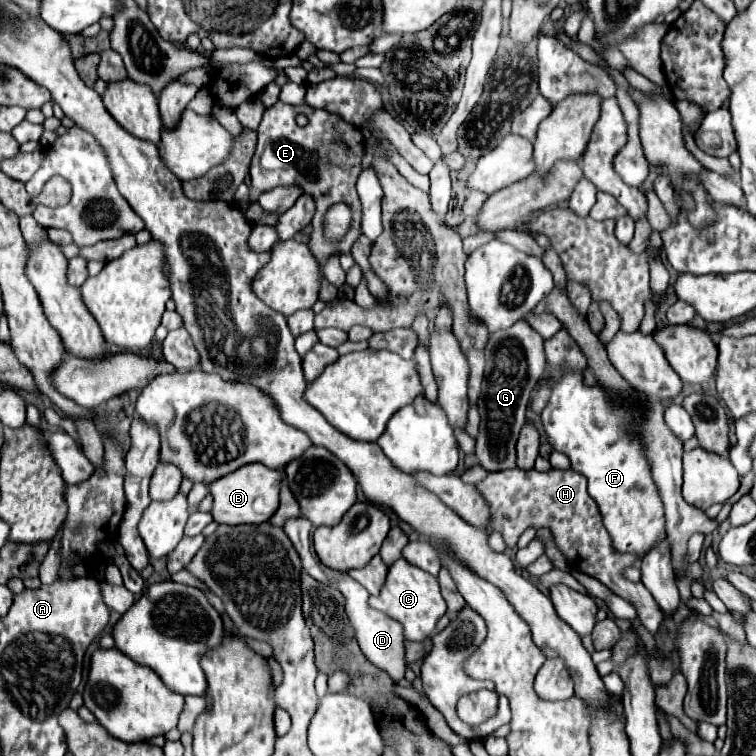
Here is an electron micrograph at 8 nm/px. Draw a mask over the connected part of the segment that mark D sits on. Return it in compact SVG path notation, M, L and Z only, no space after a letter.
M349 575L343 577L339 583L337 583L337 589L345 595L347 599L347 615L355 627L355 635L357 635L357 641L359 641L359 647L361 651L365 653L365 657L377 665L379 669L387 671L391 675L393 681L399 681L403 679L407 668L407 661L405 661L405 637L403 637L403 625L387 615L383 615L381 611L369 607L367 599L369 599L369 593L365 591L363 585L355 583L355 579L351 579Z

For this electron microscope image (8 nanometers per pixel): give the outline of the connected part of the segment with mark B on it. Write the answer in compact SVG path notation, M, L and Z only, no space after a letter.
M263 463L243 465L237 471L211 481L209 491L213 495L213 507L211 507L213 521L225 525L269 521L279 507L279 487L281 487L281 471L269 469Z

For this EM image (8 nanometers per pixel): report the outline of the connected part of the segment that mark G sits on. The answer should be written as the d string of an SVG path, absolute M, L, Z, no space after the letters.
M521 319L509 329L499 329L489 335L485 345L485 379L481 383L479 405L479 435L475 455L481 467L487 471L505 471L515 467L515 443L525 423L525 409L531 399L531 391L537 387L545 371L545 353L541 335Z

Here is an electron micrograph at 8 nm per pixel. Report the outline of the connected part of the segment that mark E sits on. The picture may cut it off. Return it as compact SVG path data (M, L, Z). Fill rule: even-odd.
M277 101L269 109L265 109L257 133L259 133L257 151L255 151L255 155L253 155L255 159L251 163L253 187L257 187L259 191L269 191L271 187L277 187L277 185L291 185L291 183L301 185L303 191L309 193L317 203L317 213L313 217L313 233L311 233L311 241L309 241L309 249L313 251L319 265L323 265L325 259L331 253L349 253L353 241L361 235L361 227L359 227L359 223L361 223L361 201L359 201L357 191L355 191L355 183L357 183L357 177L361 173L361 155L363 155L363 135L361 135L361 131L357 127L345 123L339 115L329 113L325 109L313 109L313 107L307 107L307 105L295 107L295 105L287 105L287 103ZM301 113L307 117L305 127L299 127L297 121L295 121L295 117L301 115ZM335 203L345 203L351 209L351 227L341 241L329 241L325 237L325 231L323 231L325 213Z

